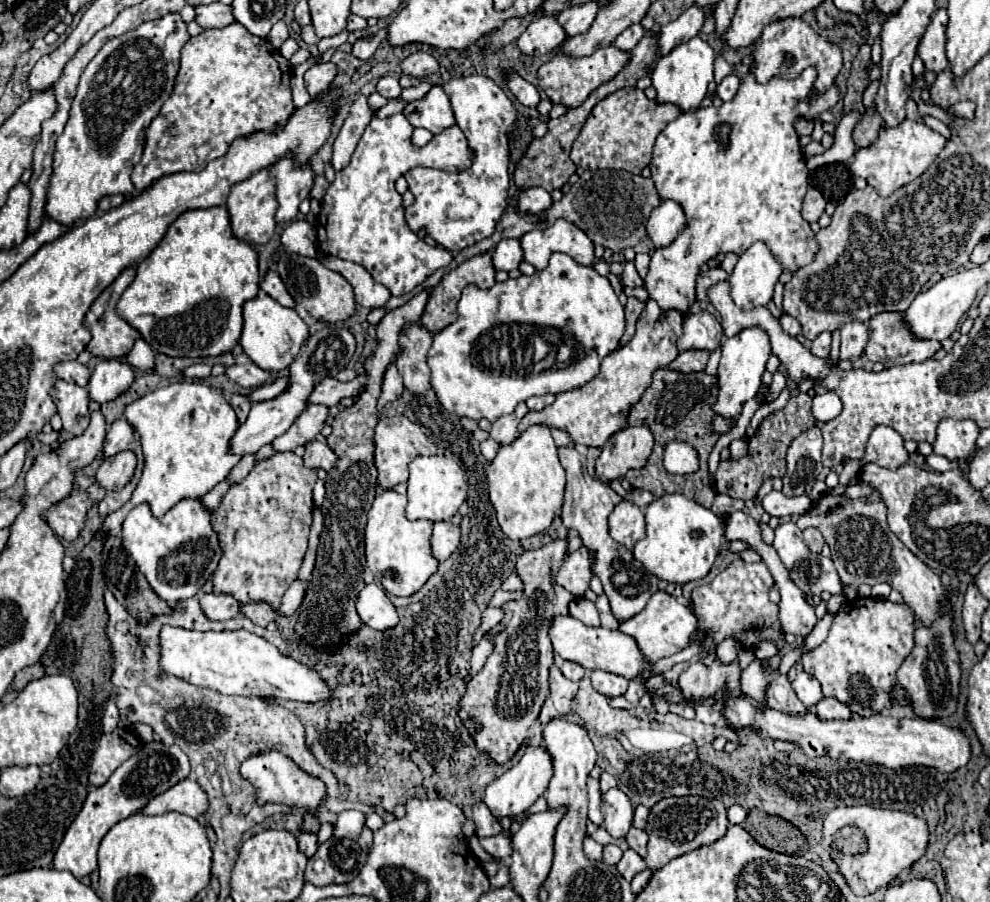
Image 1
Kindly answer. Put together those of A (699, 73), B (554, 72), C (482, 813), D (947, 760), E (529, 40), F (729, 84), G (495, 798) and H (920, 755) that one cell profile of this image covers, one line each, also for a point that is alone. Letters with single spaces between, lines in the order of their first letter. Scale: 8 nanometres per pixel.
A
B
C
D H
E
F
G

